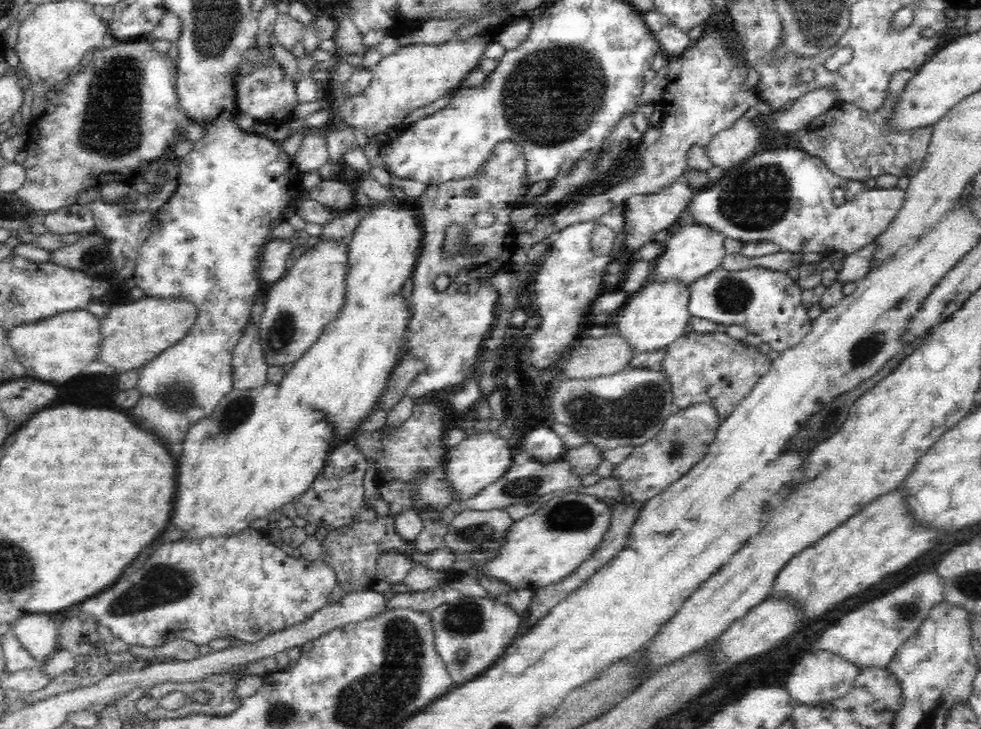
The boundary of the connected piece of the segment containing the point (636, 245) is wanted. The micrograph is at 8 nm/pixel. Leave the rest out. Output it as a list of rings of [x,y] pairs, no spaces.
[[[678,180],[652,194],[634,194],[625,202],[626,244],[636,252],[646,240],[650,240],[652,234],[673,231],[678,224],[680,212],[688,209],[689,202],[698,190],[696,186]]]

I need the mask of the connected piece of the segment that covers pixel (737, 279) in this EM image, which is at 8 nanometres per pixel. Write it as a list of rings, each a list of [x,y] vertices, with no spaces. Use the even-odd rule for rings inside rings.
[[[716,268],[688,287],[687,309],[691,316],[725,325],[743,325],[750,333],[760,335],[774,350],[796,347],[812,330],[814,320],[808,317],[802,298],[803,288],[786,271],[752,269],[726,272]]]

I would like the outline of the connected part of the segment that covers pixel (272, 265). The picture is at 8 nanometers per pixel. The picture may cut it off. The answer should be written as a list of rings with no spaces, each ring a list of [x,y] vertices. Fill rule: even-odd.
[[[272,238],[263,246],[264,253],[258,270],[262,282],[276,282],[287,273],[286,260],[292,254],[292,247],[290,242]]]

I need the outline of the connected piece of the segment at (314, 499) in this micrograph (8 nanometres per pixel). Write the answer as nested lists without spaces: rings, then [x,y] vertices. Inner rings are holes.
[[[350,443],[328,452],[324,465],[307,490],[291,501],[297,516],[304,517],[308,523],[324,525],[326,528],[348,522],[364,497],[366,468],[365,459]]]

